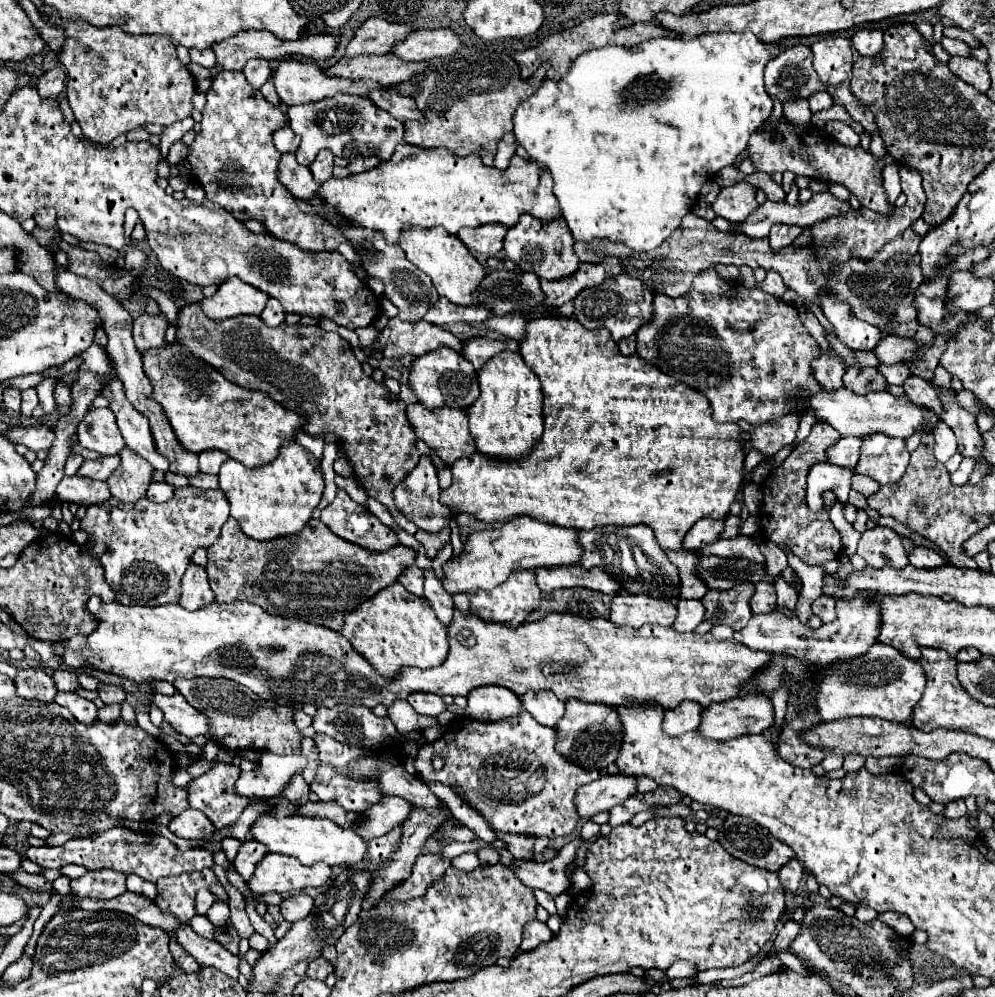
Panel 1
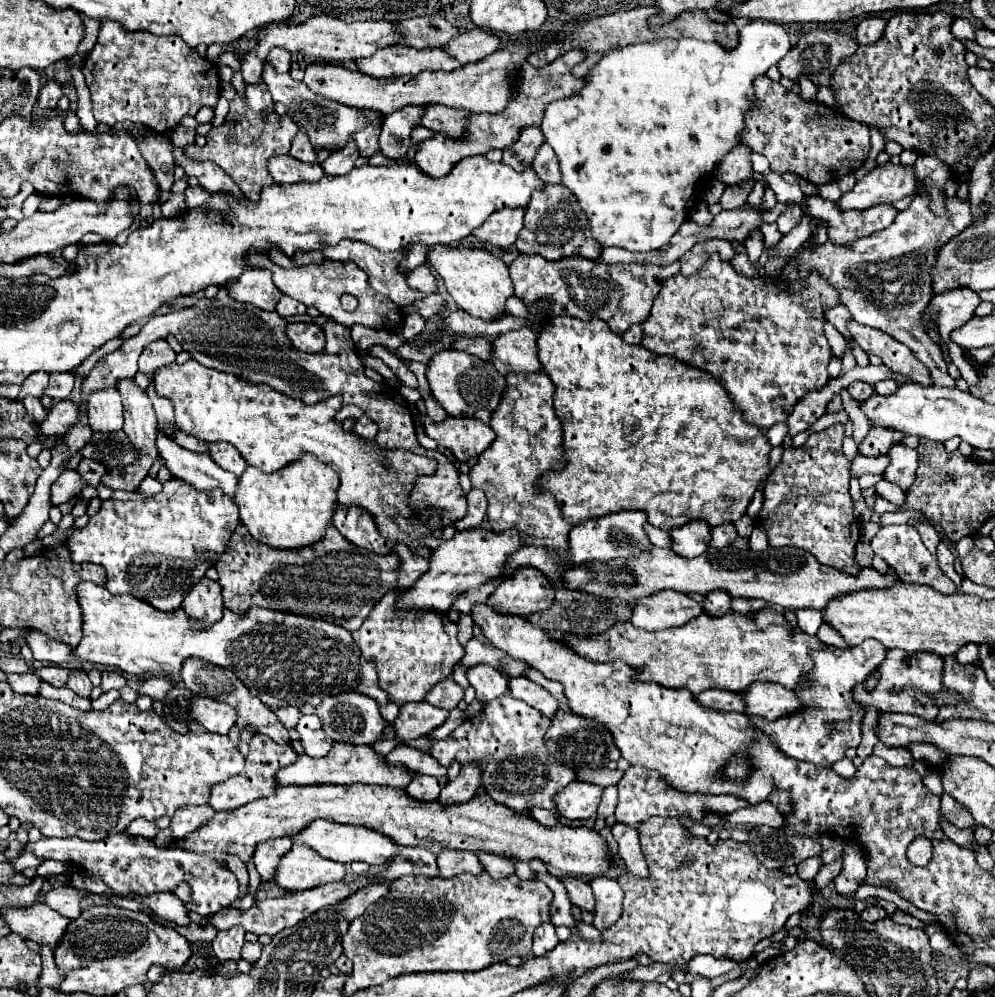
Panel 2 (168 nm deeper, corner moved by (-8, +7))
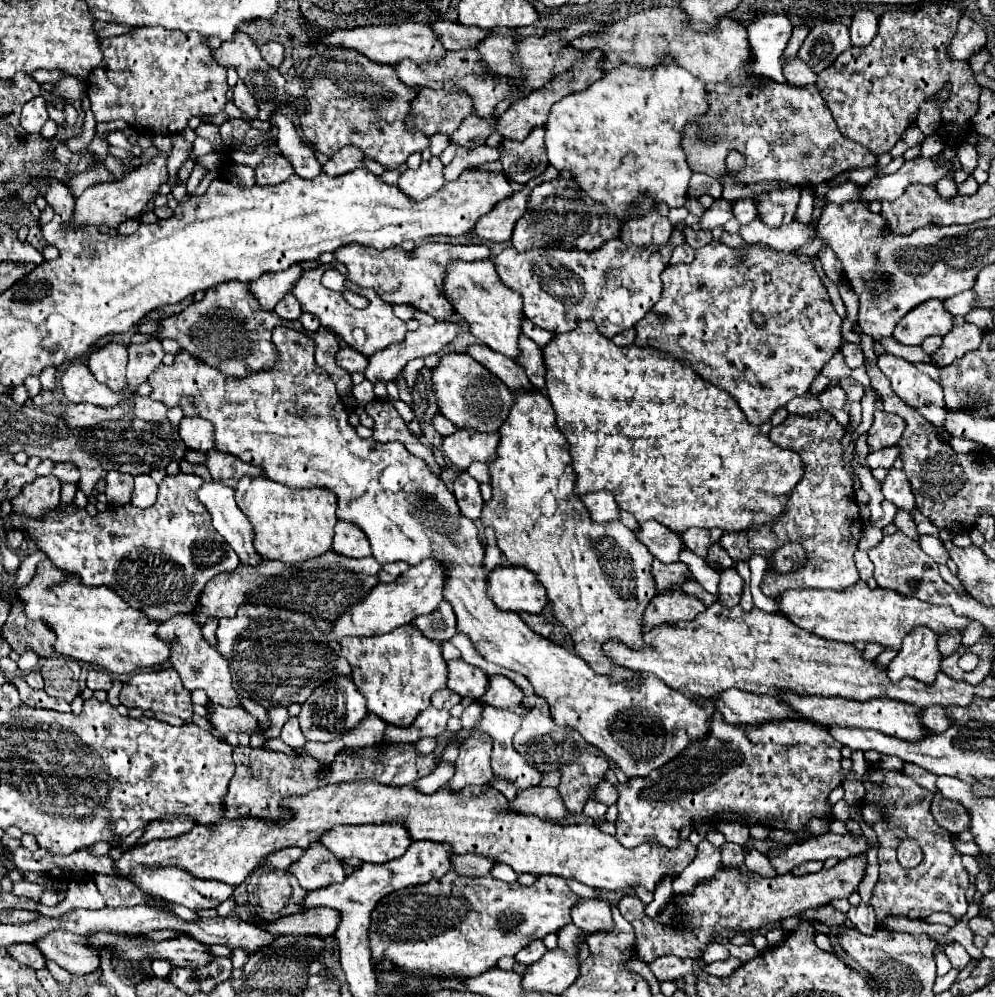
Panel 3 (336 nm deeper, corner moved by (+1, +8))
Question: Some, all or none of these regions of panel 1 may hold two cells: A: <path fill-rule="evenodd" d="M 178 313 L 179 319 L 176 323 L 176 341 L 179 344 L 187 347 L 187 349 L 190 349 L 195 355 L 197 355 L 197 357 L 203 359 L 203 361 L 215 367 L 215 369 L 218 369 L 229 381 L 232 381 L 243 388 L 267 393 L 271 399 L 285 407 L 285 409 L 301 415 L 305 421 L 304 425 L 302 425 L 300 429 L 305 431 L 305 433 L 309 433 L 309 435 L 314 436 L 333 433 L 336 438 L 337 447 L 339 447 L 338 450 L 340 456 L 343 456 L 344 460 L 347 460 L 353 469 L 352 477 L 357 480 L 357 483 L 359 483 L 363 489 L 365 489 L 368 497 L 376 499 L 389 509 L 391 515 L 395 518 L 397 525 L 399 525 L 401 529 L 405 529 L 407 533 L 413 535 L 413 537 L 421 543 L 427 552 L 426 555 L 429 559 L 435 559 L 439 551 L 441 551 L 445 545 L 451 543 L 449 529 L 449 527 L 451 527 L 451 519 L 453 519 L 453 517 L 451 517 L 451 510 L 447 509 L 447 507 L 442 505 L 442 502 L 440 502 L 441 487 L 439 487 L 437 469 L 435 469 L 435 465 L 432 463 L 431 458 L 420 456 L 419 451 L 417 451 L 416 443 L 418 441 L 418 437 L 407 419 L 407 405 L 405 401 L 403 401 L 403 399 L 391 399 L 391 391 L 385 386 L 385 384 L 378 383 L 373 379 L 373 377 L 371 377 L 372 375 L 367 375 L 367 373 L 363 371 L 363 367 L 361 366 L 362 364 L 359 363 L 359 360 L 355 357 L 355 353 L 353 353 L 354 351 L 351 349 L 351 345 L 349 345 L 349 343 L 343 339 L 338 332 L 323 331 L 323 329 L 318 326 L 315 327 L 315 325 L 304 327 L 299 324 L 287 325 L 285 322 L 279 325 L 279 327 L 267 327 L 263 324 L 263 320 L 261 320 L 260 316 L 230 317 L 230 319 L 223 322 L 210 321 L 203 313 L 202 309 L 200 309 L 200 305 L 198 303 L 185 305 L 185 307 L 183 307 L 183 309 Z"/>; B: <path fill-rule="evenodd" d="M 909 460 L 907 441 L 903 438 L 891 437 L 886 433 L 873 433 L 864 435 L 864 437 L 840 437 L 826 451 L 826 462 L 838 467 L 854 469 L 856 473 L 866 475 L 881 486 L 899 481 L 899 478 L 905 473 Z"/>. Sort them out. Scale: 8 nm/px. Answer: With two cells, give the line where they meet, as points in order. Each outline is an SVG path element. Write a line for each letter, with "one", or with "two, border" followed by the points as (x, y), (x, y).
A: two, border (420, 456), (416, 465), (394, 487), (393, 502), (407, 519), (428, 532), (448, 528)
B: two, border (860, 437), (859, 456), (854, 468)

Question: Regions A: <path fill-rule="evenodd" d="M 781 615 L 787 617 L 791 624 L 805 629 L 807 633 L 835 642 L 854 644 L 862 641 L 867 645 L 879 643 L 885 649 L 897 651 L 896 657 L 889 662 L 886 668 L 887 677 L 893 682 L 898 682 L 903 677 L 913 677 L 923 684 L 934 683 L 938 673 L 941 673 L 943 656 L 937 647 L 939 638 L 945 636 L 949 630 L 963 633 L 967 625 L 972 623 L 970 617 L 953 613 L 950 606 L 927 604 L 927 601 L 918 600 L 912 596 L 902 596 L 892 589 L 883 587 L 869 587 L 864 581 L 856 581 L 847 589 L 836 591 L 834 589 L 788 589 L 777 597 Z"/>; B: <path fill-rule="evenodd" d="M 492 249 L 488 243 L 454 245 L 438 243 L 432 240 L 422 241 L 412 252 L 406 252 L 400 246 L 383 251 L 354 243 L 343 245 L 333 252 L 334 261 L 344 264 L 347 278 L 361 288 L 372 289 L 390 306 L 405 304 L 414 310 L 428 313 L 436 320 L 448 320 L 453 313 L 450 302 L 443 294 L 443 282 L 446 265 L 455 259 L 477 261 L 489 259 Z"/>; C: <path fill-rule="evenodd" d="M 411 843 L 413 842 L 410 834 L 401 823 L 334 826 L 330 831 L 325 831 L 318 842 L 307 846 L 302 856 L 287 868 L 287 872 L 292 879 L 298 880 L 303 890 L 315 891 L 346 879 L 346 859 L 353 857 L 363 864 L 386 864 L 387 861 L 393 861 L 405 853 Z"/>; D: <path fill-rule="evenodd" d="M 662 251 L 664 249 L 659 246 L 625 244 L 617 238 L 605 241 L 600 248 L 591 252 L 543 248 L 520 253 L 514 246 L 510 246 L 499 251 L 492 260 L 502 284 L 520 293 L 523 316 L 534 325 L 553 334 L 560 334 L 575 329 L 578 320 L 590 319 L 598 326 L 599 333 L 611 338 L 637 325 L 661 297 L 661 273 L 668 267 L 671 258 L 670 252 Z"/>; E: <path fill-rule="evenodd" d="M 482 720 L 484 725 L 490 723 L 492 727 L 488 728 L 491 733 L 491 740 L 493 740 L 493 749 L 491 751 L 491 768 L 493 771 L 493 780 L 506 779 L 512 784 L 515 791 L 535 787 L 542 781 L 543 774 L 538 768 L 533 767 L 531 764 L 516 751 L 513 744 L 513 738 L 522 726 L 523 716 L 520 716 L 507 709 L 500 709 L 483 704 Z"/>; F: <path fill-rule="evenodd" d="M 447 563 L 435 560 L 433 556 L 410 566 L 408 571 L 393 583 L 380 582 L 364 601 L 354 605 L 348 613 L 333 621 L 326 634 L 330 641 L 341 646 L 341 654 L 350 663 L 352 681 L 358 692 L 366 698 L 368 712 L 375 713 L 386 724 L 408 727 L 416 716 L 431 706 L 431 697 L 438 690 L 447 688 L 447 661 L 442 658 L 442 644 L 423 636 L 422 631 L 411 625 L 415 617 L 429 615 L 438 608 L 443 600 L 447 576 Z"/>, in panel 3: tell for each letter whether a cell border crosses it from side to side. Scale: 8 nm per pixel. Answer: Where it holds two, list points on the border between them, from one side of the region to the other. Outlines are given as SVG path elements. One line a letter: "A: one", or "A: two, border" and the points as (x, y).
A: two, border (939, 637), (928, 627), (921, 625), (916, 627), (902, 641), (897, 652)
B: one
C: two, border (316, 842), (325, 846), (343, 863)
D: one
E: one
F: two, border (410, 624), (398, 626), (390, 632), (372, 637), (344, 636), (337, 642)

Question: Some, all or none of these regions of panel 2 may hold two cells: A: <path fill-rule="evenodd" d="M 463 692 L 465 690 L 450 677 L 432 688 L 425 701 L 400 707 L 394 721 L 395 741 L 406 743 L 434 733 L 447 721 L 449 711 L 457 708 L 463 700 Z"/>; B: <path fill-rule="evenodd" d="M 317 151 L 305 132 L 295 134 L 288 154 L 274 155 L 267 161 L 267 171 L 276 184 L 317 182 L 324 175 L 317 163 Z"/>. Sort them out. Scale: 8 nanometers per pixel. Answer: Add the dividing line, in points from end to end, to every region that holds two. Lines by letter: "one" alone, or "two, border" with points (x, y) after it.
A: two, border (425, 701), (437, 706), (448, 711)
B: two, border (287, 154), (303, 162), (318, 163)

